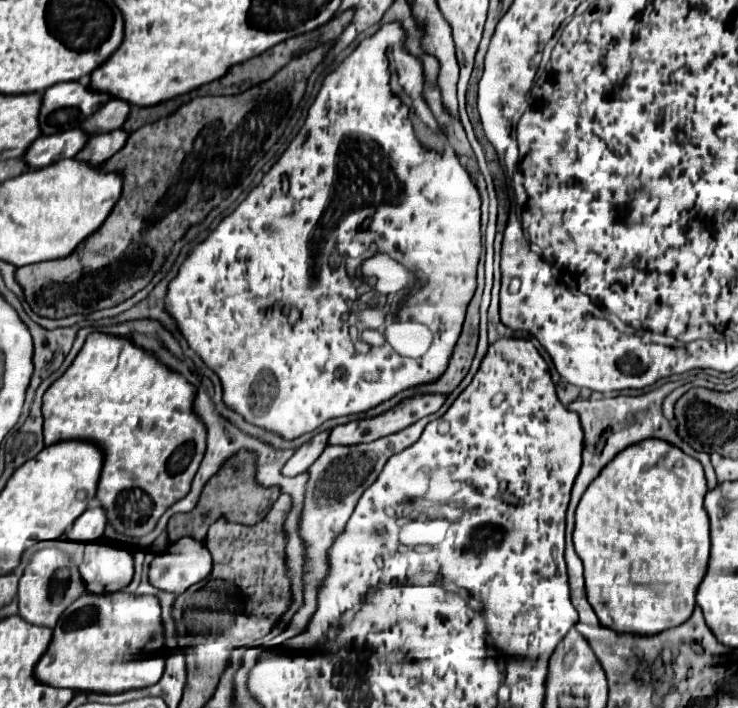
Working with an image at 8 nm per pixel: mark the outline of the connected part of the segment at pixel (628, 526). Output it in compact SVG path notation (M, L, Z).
M642 441L642 445L634 445L630 449L624 449L602 473L590 483L586 493L582 495L578 509L576 509L576 553L584 563L584 579L586 579L586 595L592 609L598 609L598 613L606 613L602 617L602 627L612 629L616 633L632 633L650 637L656 633L662 633L670 627L682 625L686 619L690 619L694 607L696 607L696 589L700 581L706 575L708 557L710 557L710 523L704 509L704 495L706 495L706 477L702 465L692 459L690 455L682 453L680 449L672 449L672 445L666 445L666 441Z

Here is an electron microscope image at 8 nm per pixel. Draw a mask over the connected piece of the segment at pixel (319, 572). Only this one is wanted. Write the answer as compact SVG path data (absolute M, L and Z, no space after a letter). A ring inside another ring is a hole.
M436 415L424 417L418 423L386 435L378 441L366 443L366 445L352 445L352 447L330 447L324 449L324 453L310 465L308 469L308 483L306 483L306 495L304 495L304 507L302 515L298 519L300 525L300 539L306 547L305 574L304 574L304 603L290 619L287 630L302 633L308 619L316 611L316 591L320 581L323 581L328 573L328 549L332 546L334 539L342 533L342 525L350 519L350 513L354 511L354 505L358 503L358 497L364 493L366 487L370 487L386 461L396 455L398 451L404 451L406 447L414 445L418 437L422 435L426 423L430 423ZM338 511L342 511L342 523L338 525Z

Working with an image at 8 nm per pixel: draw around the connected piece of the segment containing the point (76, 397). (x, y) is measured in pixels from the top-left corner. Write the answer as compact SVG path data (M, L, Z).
M92 333L82 351L76 355L76 359L72 361L72 365L66 369L66 373L62 377L58 377L44 393L42 397L42 417L44 417L44 445L54 445L60 441L90 441L94 445L100 445L102 455L104 455L104 465L102 465L102 475L98 479L98 489L96 489L96 499L100 503L100 507L106 511L106 519L108 525L112 525L116 529L116 533L124 533L128 537L144 537L148 535L158 519L164 515L164 511L168 507L172 507L176 501L180 501L182 497L186 497L186 493L190 491L190 483L192 477L198 471L198 465L204 457L204 449L206 449L206 429L202 425L202 421L192 413L192 399L194 399L196 389L178 373L170 371L168 367L164 367L156 357L152 357L150 353L142 351L140 347L136 347L134 343L130 343L128 339L122 337L114 337L114 335L104 335L104 333Z

